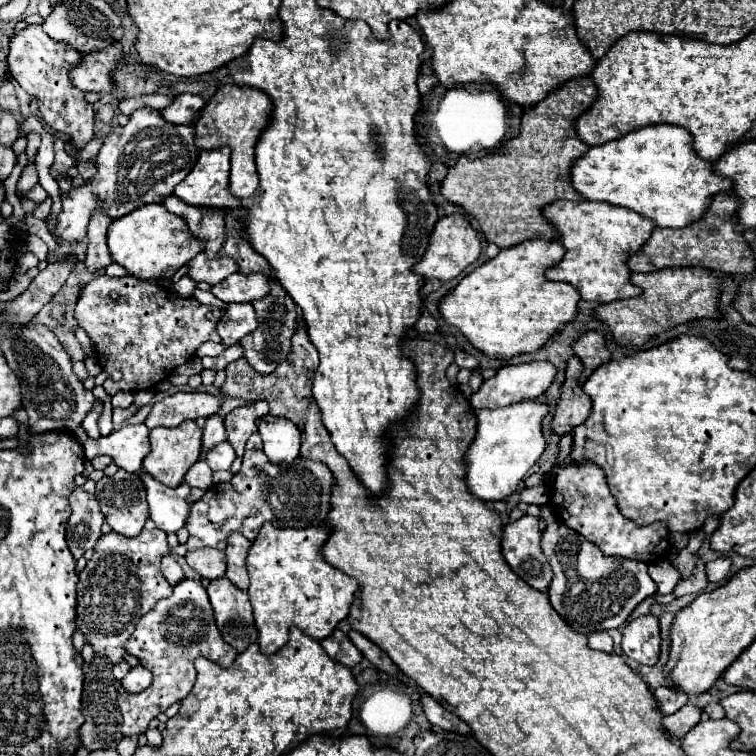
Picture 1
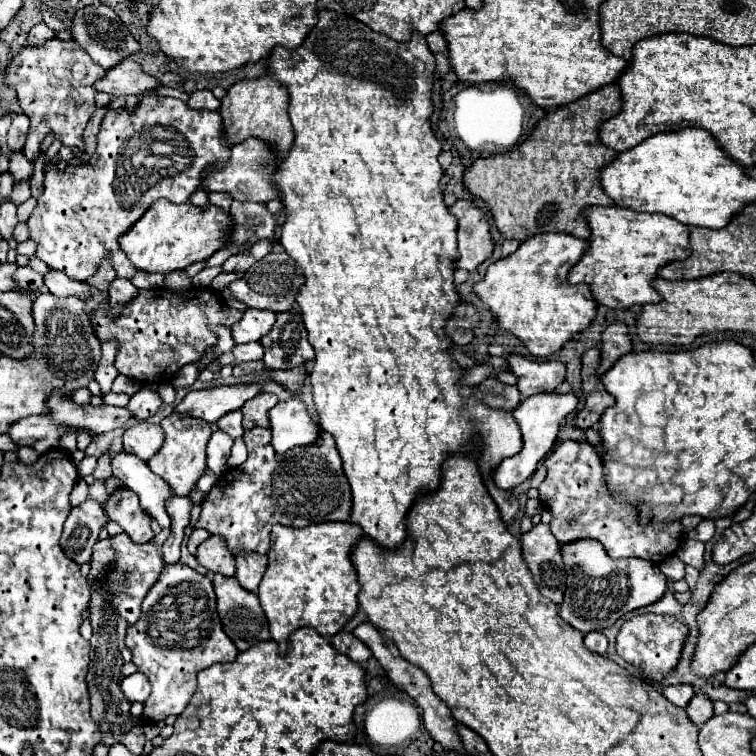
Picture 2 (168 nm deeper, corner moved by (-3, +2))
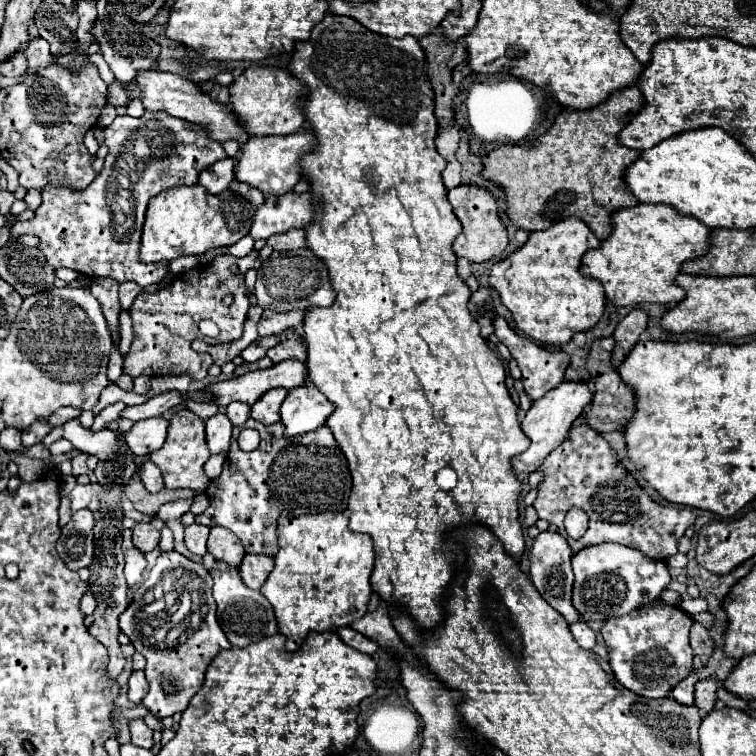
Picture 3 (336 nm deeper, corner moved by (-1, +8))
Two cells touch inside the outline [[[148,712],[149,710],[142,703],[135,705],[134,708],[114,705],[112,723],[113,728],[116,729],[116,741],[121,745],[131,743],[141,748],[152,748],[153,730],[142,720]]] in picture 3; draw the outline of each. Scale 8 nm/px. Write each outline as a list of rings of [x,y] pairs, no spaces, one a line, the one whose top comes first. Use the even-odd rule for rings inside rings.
[[[142,703],[135,705],[134,708],[114,705],[112,723],[113,728],[116,729],[116,741],[121,745],[131,743],[131,734],[129,732],[130,722],[135,719],[144,719],[148,712],[149,710]]]
[[[142,719],[132,720],[129,725],[129,732],[131,734],[131,744],[146,749],[153,747],[153,730],[151,730],[151,728],[148,728]]]

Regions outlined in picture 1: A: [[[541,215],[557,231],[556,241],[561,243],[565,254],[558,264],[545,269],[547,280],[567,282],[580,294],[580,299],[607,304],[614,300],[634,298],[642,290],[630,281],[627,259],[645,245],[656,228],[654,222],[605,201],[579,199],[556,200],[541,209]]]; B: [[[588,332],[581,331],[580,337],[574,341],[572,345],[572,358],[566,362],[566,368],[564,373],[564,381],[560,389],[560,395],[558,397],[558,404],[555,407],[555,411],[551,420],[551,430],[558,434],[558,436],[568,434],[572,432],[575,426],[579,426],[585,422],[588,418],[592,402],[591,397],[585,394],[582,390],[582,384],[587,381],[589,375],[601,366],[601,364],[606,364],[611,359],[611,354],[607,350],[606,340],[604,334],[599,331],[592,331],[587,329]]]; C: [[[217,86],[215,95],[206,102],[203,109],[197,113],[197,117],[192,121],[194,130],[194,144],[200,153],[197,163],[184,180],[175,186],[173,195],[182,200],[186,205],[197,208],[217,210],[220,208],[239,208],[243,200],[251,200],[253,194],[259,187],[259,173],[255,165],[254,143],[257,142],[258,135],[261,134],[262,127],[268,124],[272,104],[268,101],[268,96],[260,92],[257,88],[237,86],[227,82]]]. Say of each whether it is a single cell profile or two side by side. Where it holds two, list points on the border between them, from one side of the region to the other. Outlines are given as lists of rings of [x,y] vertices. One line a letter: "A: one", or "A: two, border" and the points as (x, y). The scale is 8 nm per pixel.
A: one
B: two, border (573, 353), (581, 364), (581, 373), (578, 378), (581, 385)
C: two, border (200, 151), (222, 148), (224, 146), (230, 149), (227, 189), (234, 196), (242, 200)

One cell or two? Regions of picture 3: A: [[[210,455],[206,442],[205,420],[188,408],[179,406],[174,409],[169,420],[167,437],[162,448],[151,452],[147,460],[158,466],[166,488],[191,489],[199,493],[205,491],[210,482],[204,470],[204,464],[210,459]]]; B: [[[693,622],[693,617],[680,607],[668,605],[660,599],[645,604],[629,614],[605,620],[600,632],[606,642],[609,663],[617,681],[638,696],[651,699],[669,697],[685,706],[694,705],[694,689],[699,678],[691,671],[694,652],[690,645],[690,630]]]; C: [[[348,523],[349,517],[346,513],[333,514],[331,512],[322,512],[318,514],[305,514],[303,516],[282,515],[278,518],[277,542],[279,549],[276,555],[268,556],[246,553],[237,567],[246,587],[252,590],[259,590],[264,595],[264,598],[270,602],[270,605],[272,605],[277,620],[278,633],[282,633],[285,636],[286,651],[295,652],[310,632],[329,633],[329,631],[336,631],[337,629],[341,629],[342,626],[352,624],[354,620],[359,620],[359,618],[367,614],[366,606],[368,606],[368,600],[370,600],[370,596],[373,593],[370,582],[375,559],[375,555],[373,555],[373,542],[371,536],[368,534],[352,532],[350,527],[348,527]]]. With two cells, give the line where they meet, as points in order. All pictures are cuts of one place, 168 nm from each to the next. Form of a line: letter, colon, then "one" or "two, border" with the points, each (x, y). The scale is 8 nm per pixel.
A: one
B: two, border (691, 671), (666, 694), (667, 696)
C: two, border (273, 556), (272, 568), (259, 590)

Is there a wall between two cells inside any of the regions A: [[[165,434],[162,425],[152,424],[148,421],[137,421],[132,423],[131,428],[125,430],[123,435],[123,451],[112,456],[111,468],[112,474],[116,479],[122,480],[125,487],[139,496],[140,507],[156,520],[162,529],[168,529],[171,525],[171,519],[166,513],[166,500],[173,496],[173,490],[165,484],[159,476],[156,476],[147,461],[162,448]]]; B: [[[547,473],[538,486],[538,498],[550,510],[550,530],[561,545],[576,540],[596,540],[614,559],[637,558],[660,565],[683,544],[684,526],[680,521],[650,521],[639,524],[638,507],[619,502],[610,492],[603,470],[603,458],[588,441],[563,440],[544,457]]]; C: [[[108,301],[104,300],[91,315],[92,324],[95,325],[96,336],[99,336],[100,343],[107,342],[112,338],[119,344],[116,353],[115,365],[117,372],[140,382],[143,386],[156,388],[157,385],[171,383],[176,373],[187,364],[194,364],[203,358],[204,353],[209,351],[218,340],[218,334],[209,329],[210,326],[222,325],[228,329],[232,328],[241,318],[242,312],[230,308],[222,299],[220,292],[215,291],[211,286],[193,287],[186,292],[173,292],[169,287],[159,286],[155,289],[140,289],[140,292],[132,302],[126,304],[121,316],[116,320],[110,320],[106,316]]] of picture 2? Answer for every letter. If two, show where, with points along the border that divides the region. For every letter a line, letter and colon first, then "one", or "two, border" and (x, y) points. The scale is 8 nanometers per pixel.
A: two, border (123, 451), (141, 457), (146, 461)
B: one
C: one

